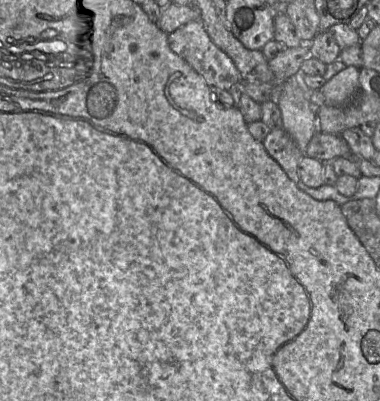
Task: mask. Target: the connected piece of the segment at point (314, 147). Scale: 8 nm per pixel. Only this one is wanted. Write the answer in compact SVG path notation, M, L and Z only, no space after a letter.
M317 131L311 138L304 155L316 158L322 163L331 163L339 157L349 157L351 154L347 143L338 134Z

